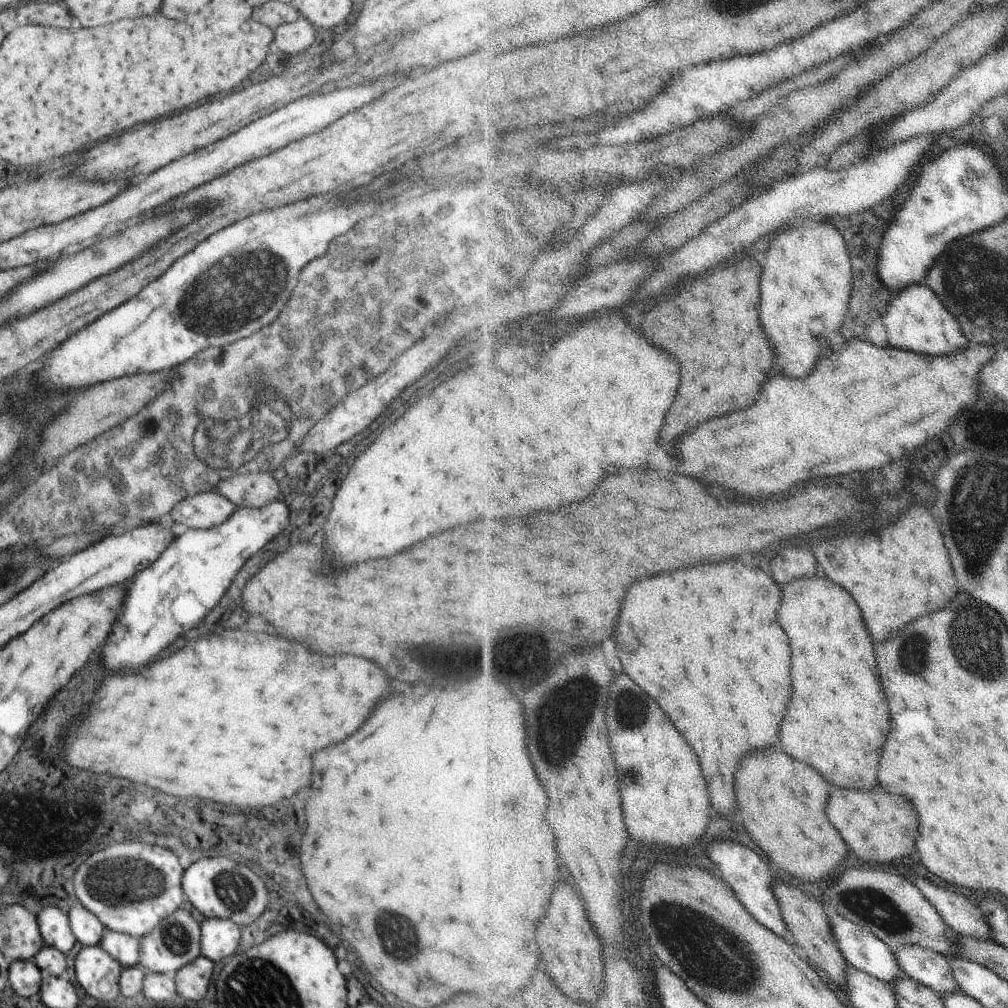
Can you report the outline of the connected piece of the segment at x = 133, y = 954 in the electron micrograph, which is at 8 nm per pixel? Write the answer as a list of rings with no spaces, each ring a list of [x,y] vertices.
[[[105,928],[98,945],[109,952],[122,968],[136,966],[139,963],[139,938]]]

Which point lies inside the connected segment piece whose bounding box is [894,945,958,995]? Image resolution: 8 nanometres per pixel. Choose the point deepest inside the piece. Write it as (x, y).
(926, 965)

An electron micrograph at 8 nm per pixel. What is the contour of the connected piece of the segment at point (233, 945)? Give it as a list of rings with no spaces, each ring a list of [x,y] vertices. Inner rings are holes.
[[[209,918],[199,924],[201,954],[213,963],[234,954],[240,942],[241,927],[228,919]]]

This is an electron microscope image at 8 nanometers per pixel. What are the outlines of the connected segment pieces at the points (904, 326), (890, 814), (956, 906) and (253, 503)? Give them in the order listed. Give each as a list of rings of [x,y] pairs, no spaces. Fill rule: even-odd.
[[[924,284],[914,285],[900,292],[885,321],[890,332],[890,342],[898,348],[938,356],[968,346],[968,338],[964,336],[958,320],[942,306],[937,293]]]
[[[836,788],[834,800],[830,802],[830,820],[834,820],[834,826],[842,832],[850,848],[870,866],[878,862],[892,864],[906,858],[916,848],[920,834],[920,814],[914,804],[884,788],[872,792]]]
[[[914,872],[907,873],[907,877],[924,891],[928,902],[948,927],[960,935],[973,936],[977,939],[992,938],[990,927],[983,919],[982,911],[965,895],[938,884],[934,885],[934,882],[927,877]]]
[[[269,470],[251,471],[247,474],[232,473],[226,480],[219,481],[215,489],[236,508],[260,509],[282,497],[278,481]]]

